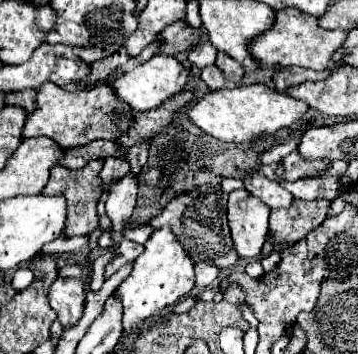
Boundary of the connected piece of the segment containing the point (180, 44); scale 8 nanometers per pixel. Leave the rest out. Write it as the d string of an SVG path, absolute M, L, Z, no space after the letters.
M184 19L180 23L172 23L166 31L160 33L158 39L164 39L162 45L162 53L164 55L174 55L180 51L188 51L192 47L196 47L204 37L202 29L194 29L192 25L188 25Z

